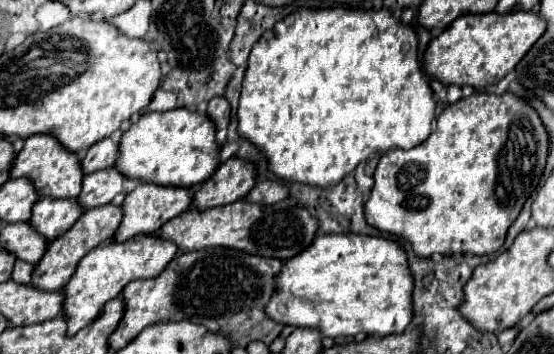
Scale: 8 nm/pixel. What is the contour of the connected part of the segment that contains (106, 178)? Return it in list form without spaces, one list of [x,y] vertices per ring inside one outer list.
[[[114,168],[100,170],[94,174],[86,174],[82,182],[82,190],[76,198],[76,202],[84,208],[98,208],[108,204],[116,194],[122,192],[122,174]]]

